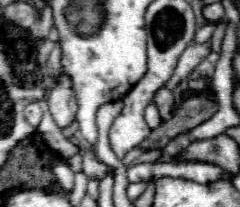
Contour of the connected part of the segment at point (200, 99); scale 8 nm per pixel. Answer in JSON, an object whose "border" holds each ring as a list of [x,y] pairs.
{"border":[[[202,91],[194,97],[190,97],[182,107],[176,107],[176,113],[172,119],[162,121],[160,127],[156,127],[148,139],[140,145],[142,149],[152,149],[152,147],[164,147],[168,141],[172,141],[176,135],[194,129],[202,121],[210,119],[218,111],[218,101],[210,99],[210,91]]]}

